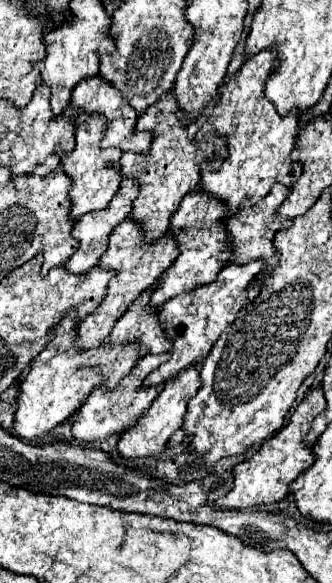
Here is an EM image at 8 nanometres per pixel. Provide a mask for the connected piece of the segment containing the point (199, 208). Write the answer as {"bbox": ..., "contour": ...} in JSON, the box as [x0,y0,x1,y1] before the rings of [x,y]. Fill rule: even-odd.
{"bbox":[151,190,229,308],"contour":[[[193,190],[185,200],[179,204],[179,210],[171,216],[169,232],[175,238],[175,244],[179,248],[179,256],[175,262],[161,274],[159,284],[151,290],[151,308],[161,308],[167,300],[177,296],[179,292],[195,290],[199,286],[211,284],[221,268],[225,266],[225,256],[229,256],[229,246],[225,240],[225,224],[221,220],[225,216],[225,208],[217,204],[211,196],[201,196],[201,192]]]}

